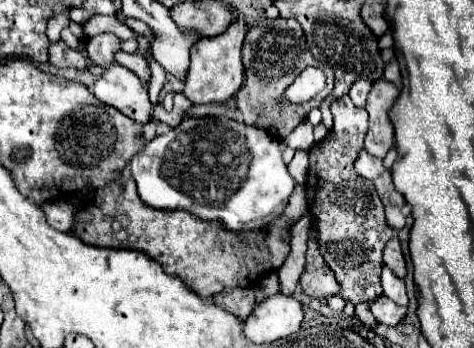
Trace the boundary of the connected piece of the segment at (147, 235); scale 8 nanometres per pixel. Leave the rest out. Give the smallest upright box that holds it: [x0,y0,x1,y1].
[73,177,307,299]

